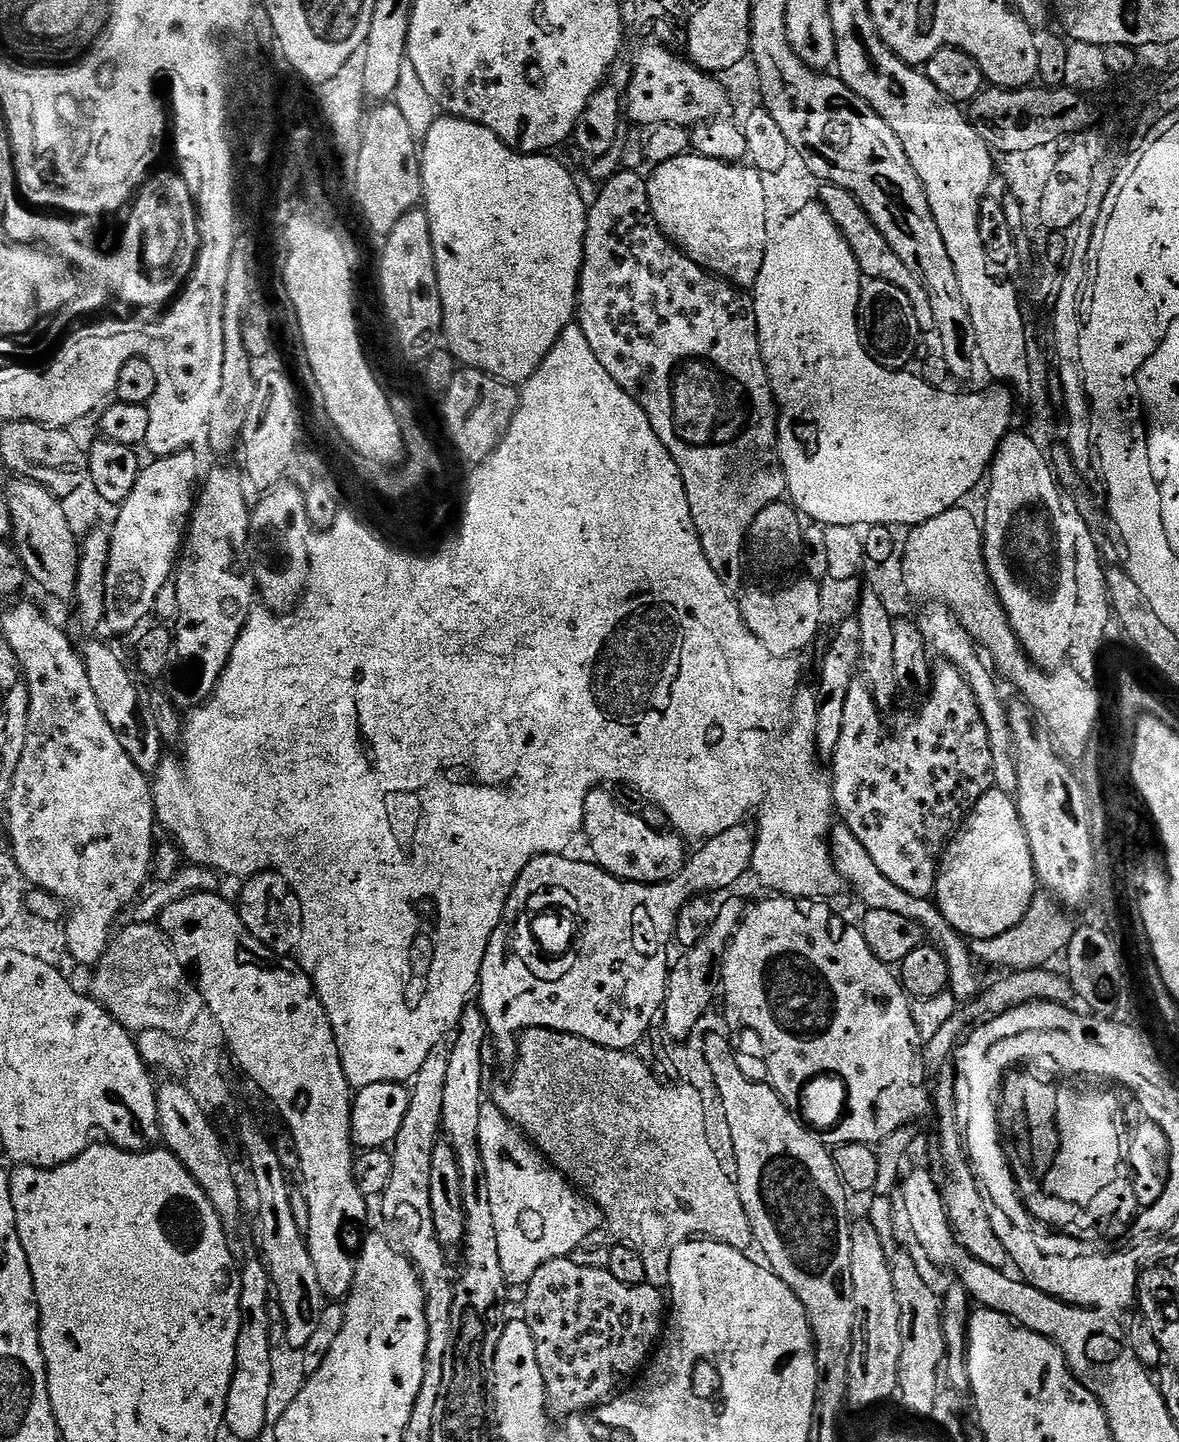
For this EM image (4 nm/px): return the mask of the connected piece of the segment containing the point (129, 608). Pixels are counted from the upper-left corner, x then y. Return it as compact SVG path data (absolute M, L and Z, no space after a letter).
M185 450L182 452L175 452L169 456L162 456L153 459L153 464L145 463L140 469L140 474L134 483L134 488L130 490L129 496L125 498L124 502L119 505L118 511L120 513L116 516L116 525L111 525L110 531L112 533L112 546L110 548L110 562L108 563L108 570L106 572L106 614L104 615L107 627L112 627L116 632L132 632L148 615L152 612L152 607L156 604L156 599L160 596L160 591L164 587L169 587L170 581L174 576L174 569L178 563L178 557L183 549L186 539L190 517L194 507L194 501L198 495L198 481L201 479L202 471L200 472L200 464L196 461L195 451Z

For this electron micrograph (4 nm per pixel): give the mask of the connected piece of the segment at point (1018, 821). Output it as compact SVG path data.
M999 790L982 794L940 858L934 893L936 907L961 936L989 940L1018 926L1037 894L1034 858L1015 799Z

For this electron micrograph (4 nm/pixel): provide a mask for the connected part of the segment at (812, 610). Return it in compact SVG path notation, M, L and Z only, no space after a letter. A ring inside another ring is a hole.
M803 578L796 580L789 588L780 588L777 592L763 592L756 588L744 597L739 597L740 615L744 618L744 625L755 634L771 652L776 653L779 648L789 648L793 654L800 651L815 638L822 627L822 598L820 584L815 579Z

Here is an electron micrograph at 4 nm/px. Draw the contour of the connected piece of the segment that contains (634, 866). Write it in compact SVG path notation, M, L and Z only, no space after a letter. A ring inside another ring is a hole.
M607 787L593 788L590 794L586 794L584 803L584 827L583 835L588 835L588 844L592 847L595 863L599 864L604 871L620 880L632 880L636 884L662 884L665 880L673 880L680 874L686 863L686 852L684 856L685 841L675 831L652 829L650 825L635 811L623 808L608 792Z

